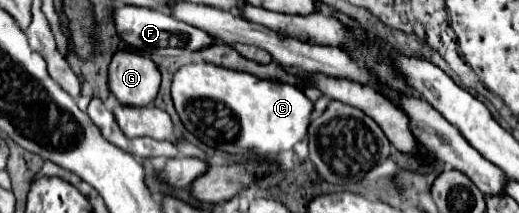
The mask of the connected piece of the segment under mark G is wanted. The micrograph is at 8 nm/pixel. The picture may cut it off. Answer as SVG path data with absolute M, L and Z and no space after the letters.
M120 50L112 56L108 88L122 106L148 106L160 88L160 72L150 58Z

